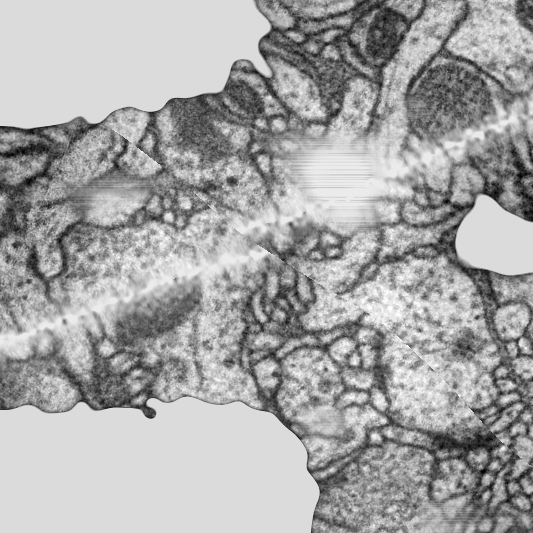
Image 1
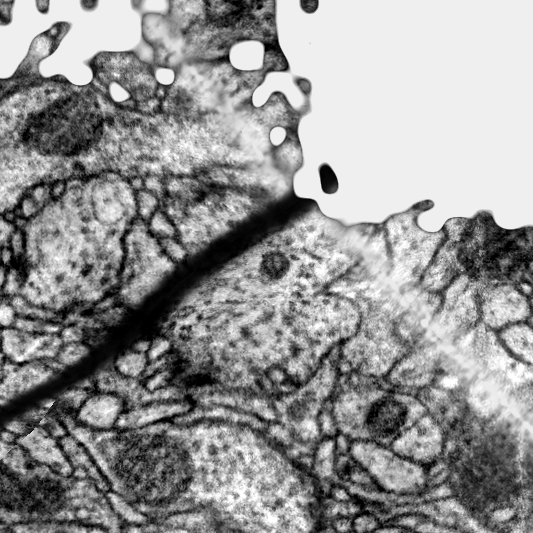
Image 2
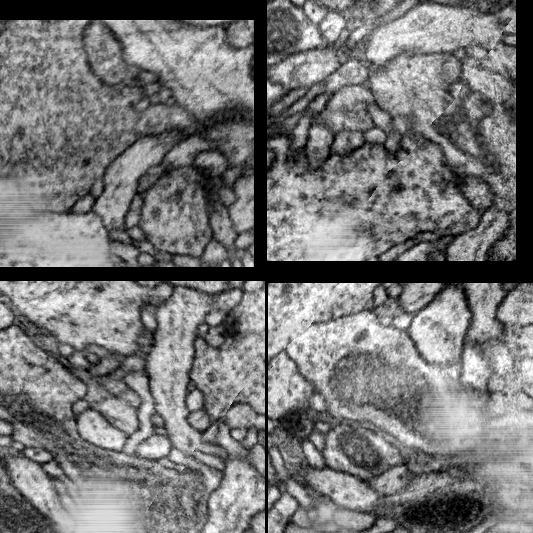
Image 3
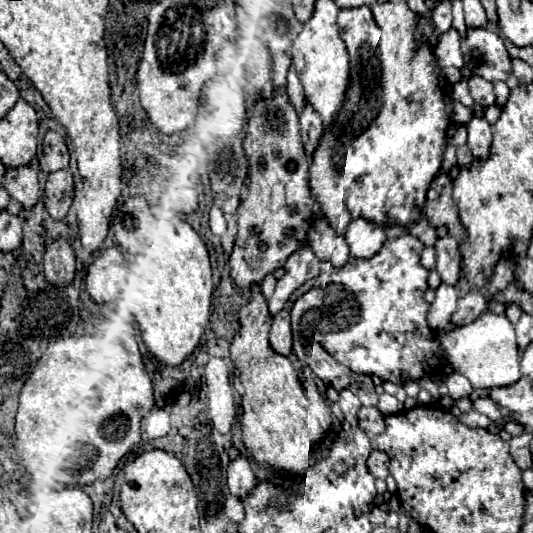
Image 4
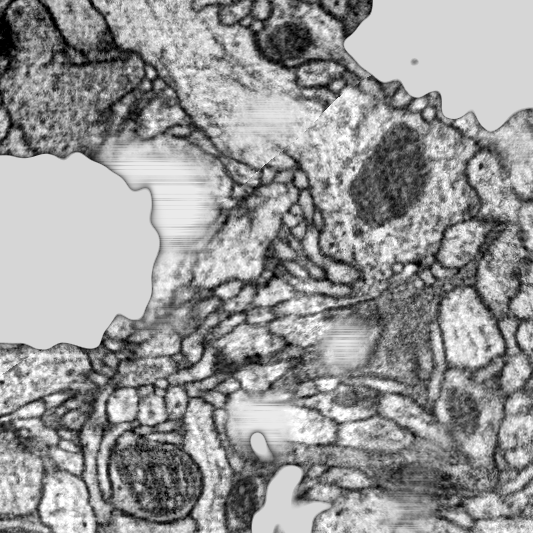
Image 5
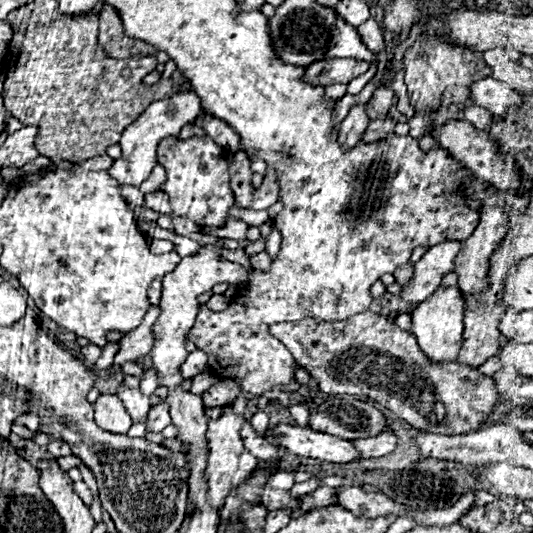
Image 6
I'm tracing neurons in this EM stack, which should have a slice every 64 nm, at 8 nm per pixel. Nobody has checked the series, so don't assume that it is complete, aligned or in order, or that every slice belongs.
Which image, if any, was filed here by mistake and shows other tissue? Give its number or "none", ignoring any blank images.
4

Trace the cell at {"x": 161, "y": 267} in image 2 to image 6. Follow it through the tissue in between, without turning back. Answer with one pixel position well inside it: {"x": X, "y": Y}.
{"x": 139, "y": 140}

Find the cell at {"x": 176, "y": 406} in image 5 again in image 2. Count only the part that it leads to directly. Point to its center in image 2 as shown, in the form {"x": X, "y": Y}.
{"x": 130, "y": 420}

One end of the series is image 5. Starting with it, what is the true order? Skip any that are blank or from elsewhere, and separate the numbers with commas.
5, 1, 6, 3, 2

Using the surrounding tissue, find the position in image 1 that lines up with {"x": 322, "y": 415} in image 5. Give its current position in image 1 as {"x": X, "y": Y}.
{"x": 274, "y": 95}

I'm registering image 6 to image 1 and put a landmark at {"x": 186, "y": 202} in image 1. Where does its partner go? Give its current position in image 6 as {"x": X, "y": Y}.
{"x": 382, "y": 305}

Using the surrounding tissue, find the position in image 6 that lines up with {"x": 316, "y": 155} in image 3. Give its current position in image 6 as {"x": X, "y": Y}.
{"x": 344, "y": 152}

